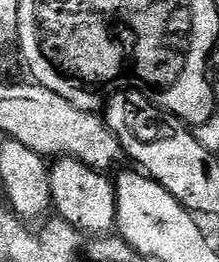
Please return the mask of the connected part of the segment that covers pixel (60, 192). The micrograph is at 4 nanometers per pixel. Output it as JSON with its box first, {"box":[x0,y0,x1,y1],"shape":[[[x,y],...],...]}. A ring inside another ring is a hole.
{"box":[50,158,118,235],"shape":[[[59,158],[50,166],[52,206],[57,217],[87,235],[109,234],[118,220],[118,192],[105,173],[85,166],[75,158]]]}

